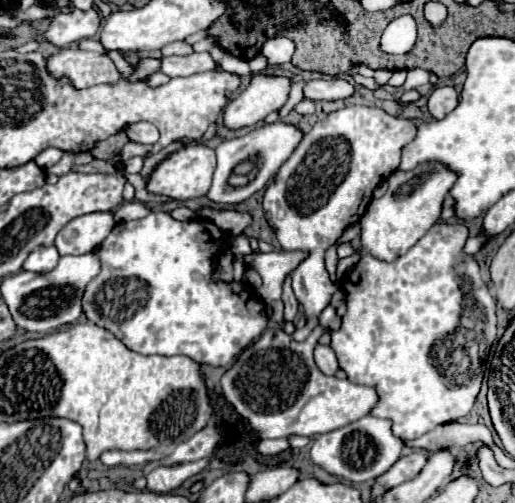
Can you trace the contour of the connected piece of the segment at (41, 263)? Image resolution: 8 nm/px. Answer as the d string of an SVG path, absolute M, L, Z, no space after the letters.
M55 246L39 248L27 256L27 260L23 262L23 268L33 270L37 274L45 274L45 272L53 270L53 266L57 266L57 258L59 258L59 252Z

